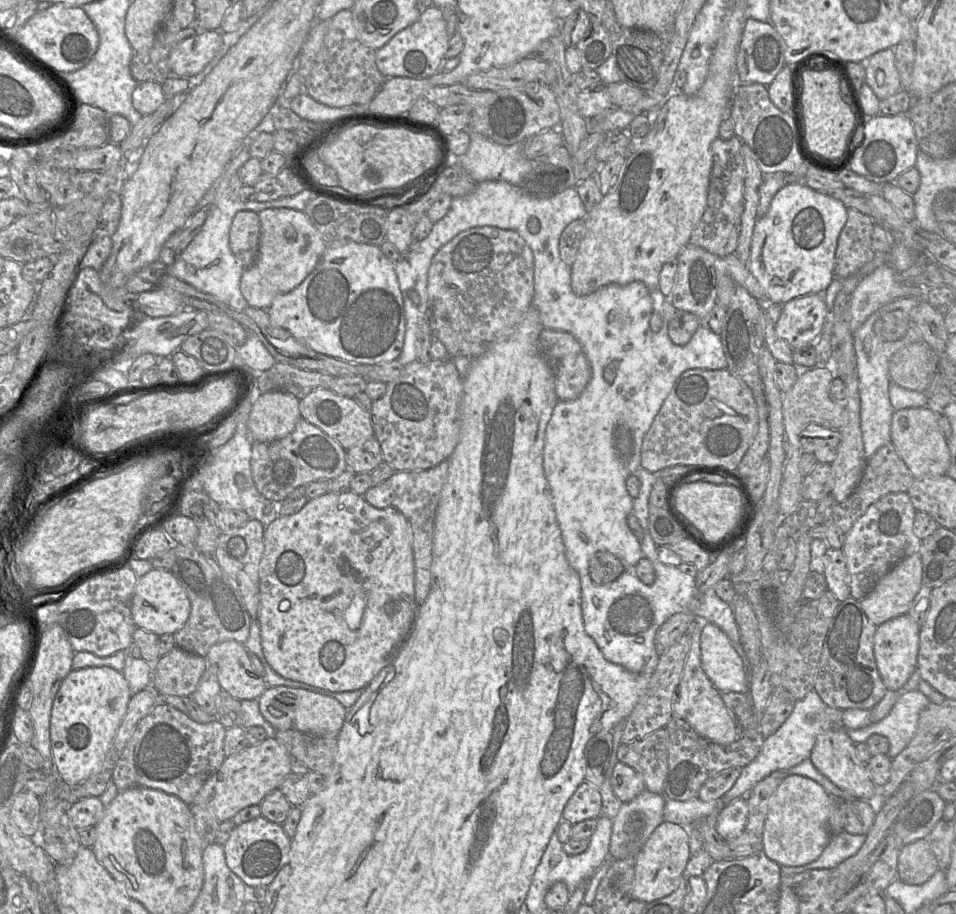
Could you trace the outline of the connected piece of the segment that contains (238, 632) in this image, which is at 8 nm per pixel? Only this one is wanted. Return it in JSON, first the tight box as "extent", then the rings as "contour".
{"extent":[171,543,252,657],"contour":[[[174,543],[174,548],[176,557],[171,572],[185,589],[191,604],[188,620],[173,634],[176,646],[205,657],[210,647],[219,642],[235,640],[244,644],[252,618],[234,581],[223,572],[214,555],[203,553],[195,545]]]}

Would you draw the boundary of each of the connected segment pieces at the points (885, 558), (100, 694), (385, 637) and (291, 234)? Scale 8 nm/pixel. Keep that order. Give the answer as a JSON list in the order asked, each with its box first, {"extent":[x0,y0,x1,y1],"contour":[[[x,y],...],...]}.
[{"extent":[842,492,922,601],"contour":[[[906,492],[890,493],[868,507],[848,533],[842,551],[850,575],[850,596],[861,601],[902,559],[919,553],[922,540],[914,533],[914,508]]]},{"extent":[50,667,131,786],"contour":[[[111,667],[72,669],[62,681],[51,710],[50,743],[58,774],[69,786],[75,786],[98,772],[131,697],[123,673]]]},{"extent":[257,490,419,692],"contour":[[[351,490],[327,492],[309,500],[297,513],[281,515],[264,531],[264,552],[259,565],[260,594],[257,620],[260,624],[261,645],[271,668],[283,678],[311,686],[344,692],[364,688],[388,665],[404,647],[419,617],[415,594],[415,563],[412,546],[412,528],[407,518],[396,508],[377,508]]]},{"extent":[240,208,327,309],"contour":[[[273,208],[260,211],[258,216],[260,240],[257,259],[252,266],[244,269],[240,280],[240,290],[249,306],[268,309],[277,295],[292,291],[304,281],[320,261],[327,245],[303,211]]]}]

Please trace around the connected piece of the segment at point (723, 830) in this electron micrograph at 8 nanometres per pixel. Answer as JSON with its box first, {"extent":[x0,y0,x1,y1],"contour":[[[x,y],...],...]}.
{"extent":[716,797,749,841],"contour":[[[745,797],[733,799],[721,806],[717,814],[716,830],[726,841],[740,836],[746,830],[749,808]]]}

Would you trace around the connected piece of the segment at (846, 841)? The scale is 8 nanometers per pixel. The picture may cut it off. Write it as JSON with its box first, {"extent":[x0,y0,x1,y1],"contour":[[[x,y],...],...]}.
{"extent":[781,831,866,875],"contour":[[[847,831],[832,836],[830,843],[813,862],[802,866],[781,866],[783,875],[794,875],[813,869],[834,869],[847,858],[855,855],[866,840],[866,835],[850,834]]]}

